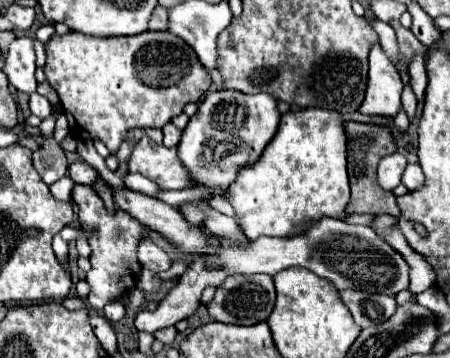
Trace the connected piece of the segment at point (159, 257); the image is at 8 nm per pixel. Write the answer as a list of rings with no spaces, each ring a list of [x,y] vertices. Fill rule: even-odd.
[[[151,240],[141,242],[139,246],[139,262],[143,268],[147,270],[155,270],[155,272],[165,272],[171,268],[171,258],[165,250],[161,250],[159,246],[155,246]]]

